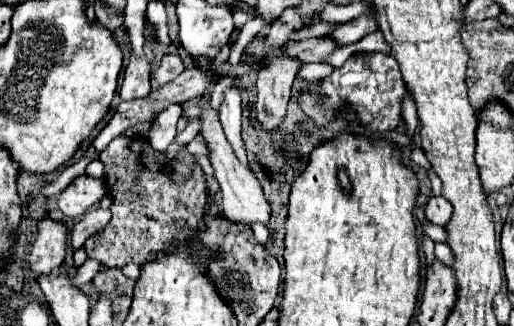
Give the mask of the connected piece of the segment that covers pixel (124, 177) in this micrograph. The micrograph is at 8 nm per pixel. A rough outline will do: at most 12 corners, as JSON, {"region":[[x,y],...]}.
{"region":[[116,138],[98,158],[112,218],[86,240],[108,268],[152,260],[198,228],[206,176],[164,152]]}

